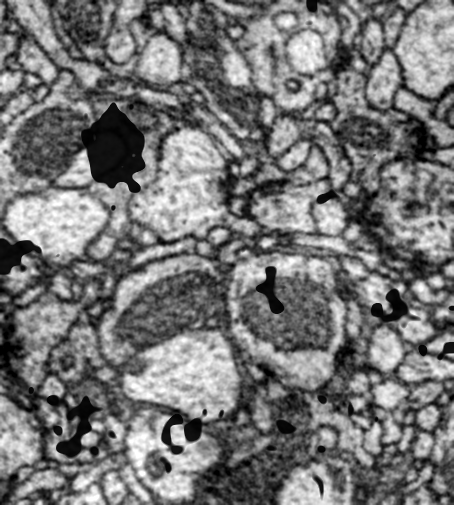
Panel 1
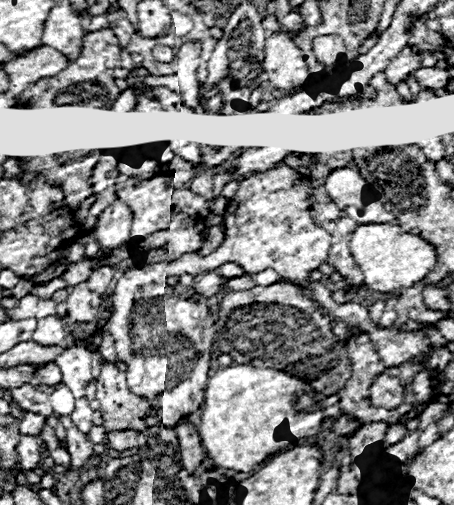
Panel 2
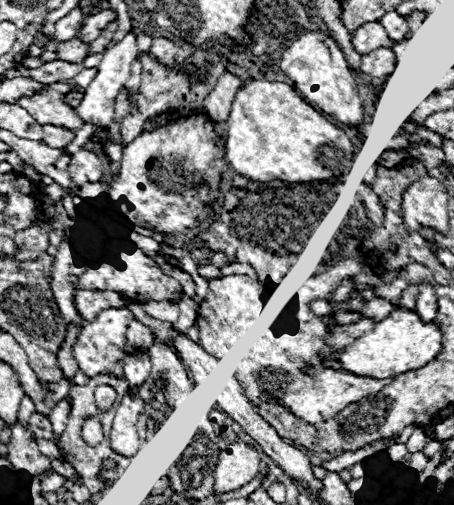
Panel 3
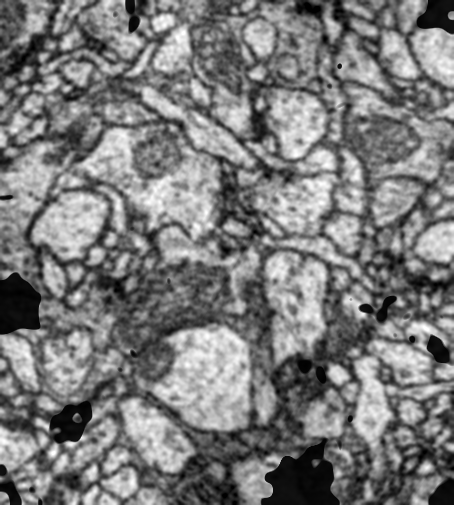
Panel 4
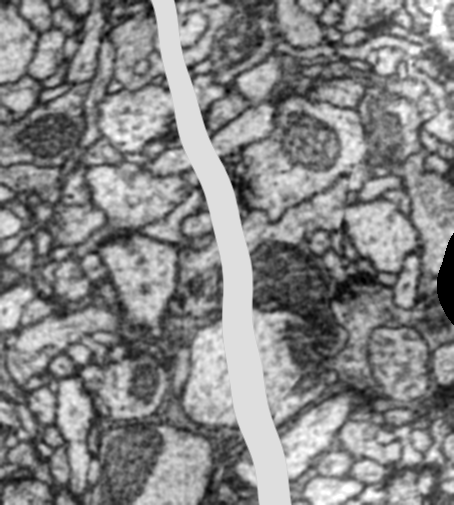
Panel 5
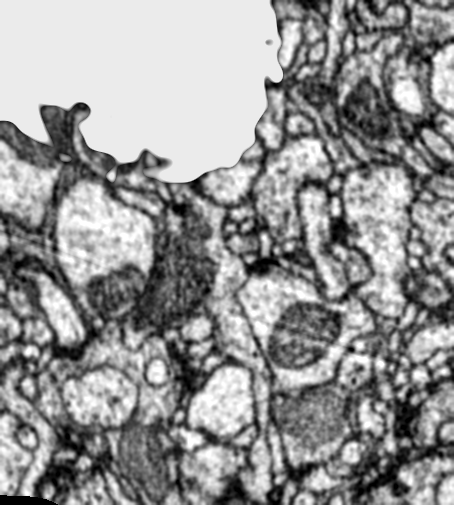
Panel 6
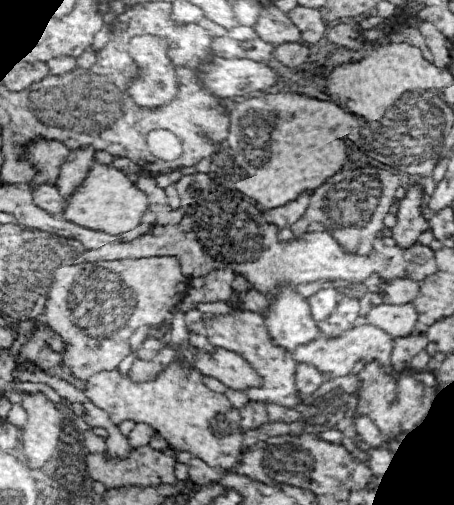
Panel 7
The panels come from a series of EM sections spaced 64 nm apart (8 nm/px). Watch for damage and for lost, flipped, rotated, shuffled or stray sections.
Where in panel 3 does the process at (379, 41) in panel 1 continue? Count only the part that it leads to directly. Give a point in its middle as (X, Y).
(23, 451)

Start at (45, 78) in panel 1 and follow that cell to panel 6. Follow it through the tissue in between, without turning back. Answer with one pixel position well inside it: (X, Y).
(369, 421)

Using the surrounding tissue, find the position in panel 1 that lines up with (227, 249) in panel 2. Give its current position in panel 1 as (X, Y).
(229, 217)

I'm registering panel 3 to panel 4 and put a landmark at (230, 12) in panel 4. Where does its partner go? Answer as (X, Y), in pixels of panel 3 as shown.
(166, 491)

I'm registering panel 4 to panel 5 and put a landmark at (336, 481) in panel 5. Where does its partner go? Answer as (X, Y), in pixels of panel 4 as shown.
(121, 471)

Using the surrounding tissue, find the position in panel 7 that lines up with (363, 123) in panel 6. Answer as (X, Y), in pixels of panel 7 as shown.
(274, 449)

